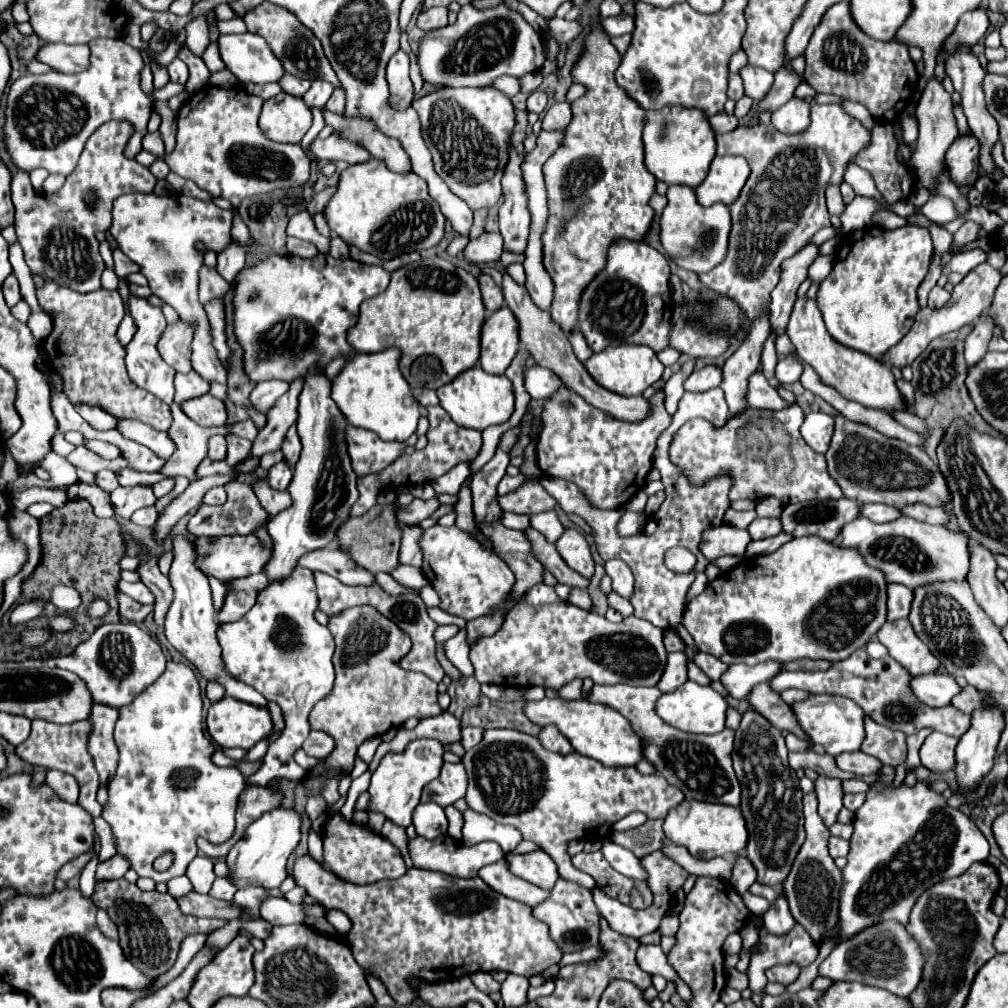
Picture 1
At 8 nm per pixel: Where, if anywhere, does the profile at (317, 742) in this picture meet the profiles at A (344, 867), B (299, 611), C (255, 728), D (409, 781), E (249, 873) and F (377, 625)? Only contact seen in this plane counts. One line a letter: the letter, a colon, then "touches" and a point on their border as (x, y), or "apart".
A: apart
B: touches (305, 739)
C: apart
D: apart
E: apart
F: touches (329, 736)

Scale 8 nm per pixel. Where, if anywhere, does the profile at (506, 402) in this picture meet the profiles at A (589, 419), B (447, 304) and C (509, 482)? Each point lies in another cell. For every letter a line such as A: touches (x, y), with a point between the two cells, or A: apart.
A: apart
B: touches (457, 376)
C: apart

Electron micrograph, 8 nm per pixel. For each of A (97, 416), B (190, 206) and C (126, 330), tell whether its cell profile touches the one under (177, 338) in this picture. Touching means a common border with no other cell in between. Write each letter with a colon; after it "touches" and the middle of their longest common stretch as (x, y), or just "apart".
A: apart
B: touches (191, 340)
C: apart

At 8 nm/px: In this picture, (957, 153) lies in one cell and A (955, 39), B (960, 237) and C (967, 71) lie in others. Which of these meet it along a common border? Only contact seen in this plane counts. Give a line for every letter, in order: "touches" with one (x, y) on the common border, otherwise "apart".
A: apart
B: apart
C: touches (979, 149)

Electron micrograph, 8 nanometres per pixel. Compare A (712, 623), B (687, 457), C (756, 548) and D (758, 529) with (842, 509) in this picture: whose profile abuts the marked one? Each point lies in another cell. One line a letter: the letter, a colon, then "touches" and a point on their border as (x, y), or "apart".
A: touches (815, 536)
B: touches (812, 499)
C: touches (787, 534)
D: touches (781, 524)

